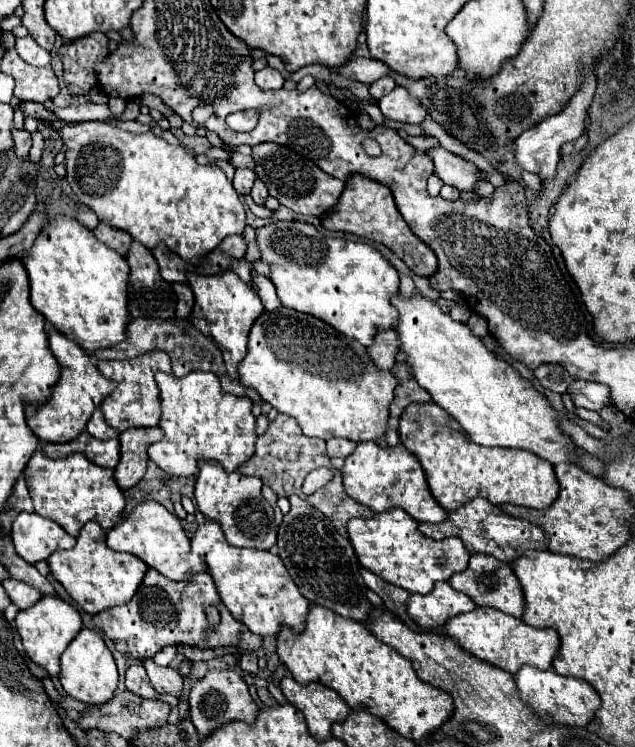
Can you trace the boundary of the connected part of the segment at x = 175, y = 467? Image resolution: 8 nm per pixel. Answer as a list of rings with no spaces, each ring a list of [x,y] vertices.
[[[162,371],[156,373],[156,383],[160,389],[160,429],[164,431],[162,441],[152,443],[148,447],[148,457],[168,475],[174,477],[190,477],[198,473],[198,459],[218,461],[226,473],[232,473],[238,469],[240,463],[248,461],[254,453],[256,433],[254,433],[254,415],[252,415],[252,401],[248,397],[236,397],[222,391],[218,377],[212,371],[192,371],[184,377],[166,375]]]

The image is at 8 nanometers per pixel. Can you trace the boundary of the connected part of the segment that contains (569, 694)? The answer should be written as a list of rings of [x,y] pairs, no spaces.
[[[522,665],[516,671],[514,681],[520,689],[520,697],[524,697],[524,701],[540,717],[552,719],[554,723],[560,723],[560,725],[580,725],[580,727],[584,727],[592,719],[594,711],[600,707],[600,697],[590,683],[584,683],[582,679],[574,679],[574,677],[556,675],[556,671],[552,671],[552,669],[542,671],[542,669],[536,669],[536,667]]]

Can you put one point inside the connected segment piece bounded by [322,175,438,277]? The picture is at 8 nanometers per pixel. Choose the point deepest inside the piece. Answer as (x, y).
(367, 209)

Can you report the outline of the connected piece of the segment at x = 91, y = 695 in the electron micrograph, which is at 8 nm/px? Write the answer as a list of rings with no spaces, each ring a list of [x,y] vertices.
[[[80,629],[80,633],[72,639],[66,653],[62,655],[60,665],[62,665],[60,683],[70,697],[88,705],[102,705],[114,697],[114,691],[118,687],[118,669],[112,653],[108,651],[98,631]]]

